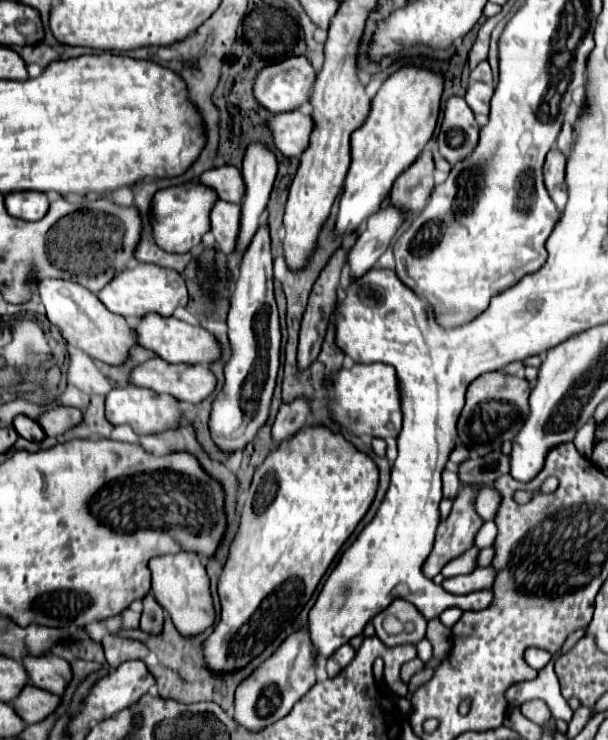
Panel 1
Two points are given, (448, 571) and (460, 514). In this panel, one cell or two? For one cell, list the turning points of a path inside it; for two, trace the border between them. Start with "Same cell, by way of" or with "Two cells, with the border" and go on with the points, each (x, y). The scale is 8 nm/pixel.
Two cells, with the border (441, 573), (445, 564), (458, 558), (463, 552), (466, 552), (474, 545)

